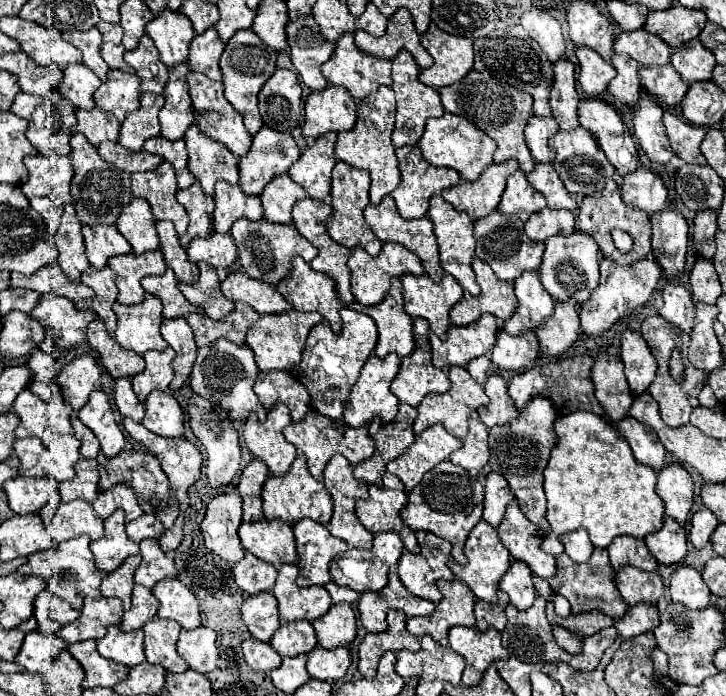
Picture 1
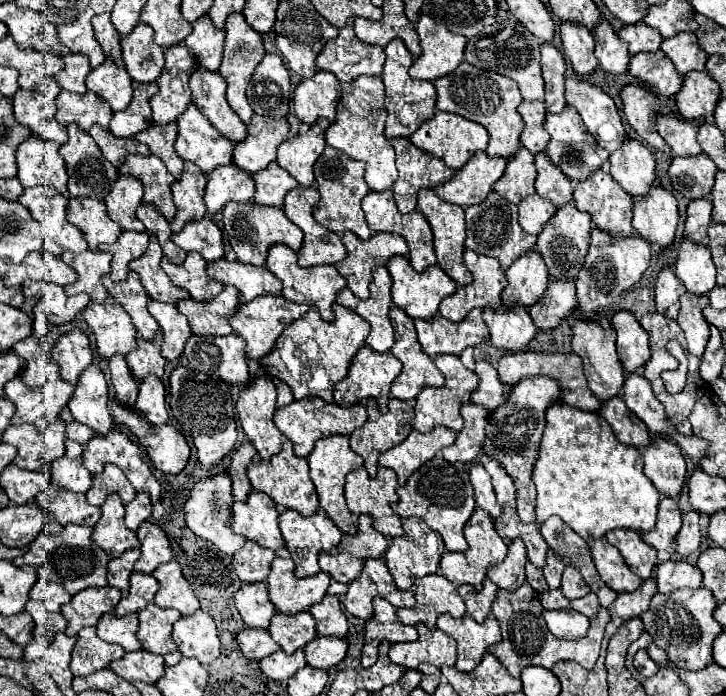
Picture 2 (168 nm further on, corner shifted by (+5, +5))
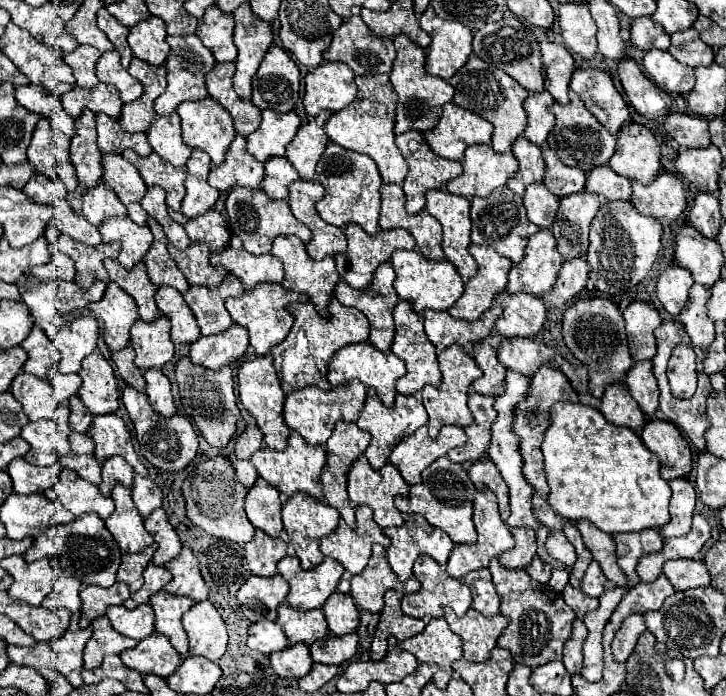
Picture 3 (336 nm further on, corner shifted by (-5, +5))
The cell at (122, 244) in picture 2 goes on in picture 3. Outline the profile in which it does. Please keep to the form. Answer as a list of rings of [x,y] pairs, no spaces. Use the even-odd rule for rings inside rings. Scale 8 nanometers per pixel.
[[[128,216],[108,218],[98,230],[104,242],[120,242],[118,260],[124,268],[138,264],[152,244],[152,232],[148,230],[148,226],[138,226]]]

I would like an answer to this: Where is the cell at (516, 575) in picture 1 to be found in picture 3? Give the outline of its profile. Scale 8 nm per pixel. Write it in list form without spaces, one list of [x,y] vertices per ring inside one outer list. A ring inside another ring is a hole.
[[[512,528],[516,546],[498,556],[500,564],[506,568],[526,568],[536,556],[536,534],[530,528]]]

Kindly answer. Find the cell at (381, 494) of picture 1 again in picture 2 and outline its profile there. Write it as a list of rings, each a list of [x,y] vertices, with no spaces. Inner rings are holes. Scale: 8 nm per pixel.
[[[360,468],[356,472],[350,472],[346,476],[346,504],[348,504],[348,510],[356,516],[360,514],[372,514],[374,516],[374,528],[380,530],[384,536],[390,536],[390,538],[398,538],[400,534],[404,534],[404,528],[402,528],[402,518],[398,514],[392,512],[390,504],[398,500],[398,494],[396,494],[396,472],[394,470],[388,470],[388,468],[378,468],[378,474],[376,478],[368,478],[366,476],[366,470]]]

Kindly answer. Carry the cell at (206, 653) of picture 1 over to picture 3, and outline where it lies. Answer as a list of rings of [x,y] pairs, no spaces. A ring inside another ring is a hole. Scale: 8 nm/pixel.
[[[210,600],[196,602],[182,618],[190,640],[190,654],[218,662],[226,652],[226,624]]]

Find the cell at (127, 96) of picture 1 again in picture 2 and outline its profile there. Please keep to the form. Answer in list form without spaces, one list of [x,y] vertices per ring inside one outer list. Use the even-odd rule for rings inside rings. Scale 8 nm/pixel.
[[[110,58],[88,74],[86,86],[90,92],[104,98],[114,112],[124,110],[124,106],[128,106],[132,100],[132,78]]]

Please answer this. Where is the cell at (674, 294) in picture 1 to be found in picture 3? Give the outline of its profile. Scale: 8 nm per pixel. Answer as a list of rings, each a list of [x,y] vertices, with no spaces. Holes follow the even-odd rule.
[[[668,266],[660,274],[656,284],[656,296],[664,310],[674,318],[678,318],[680,310],[688,302],[688,290],[692,288],[692,284],[694,284],[692,274],[680,266]]]

